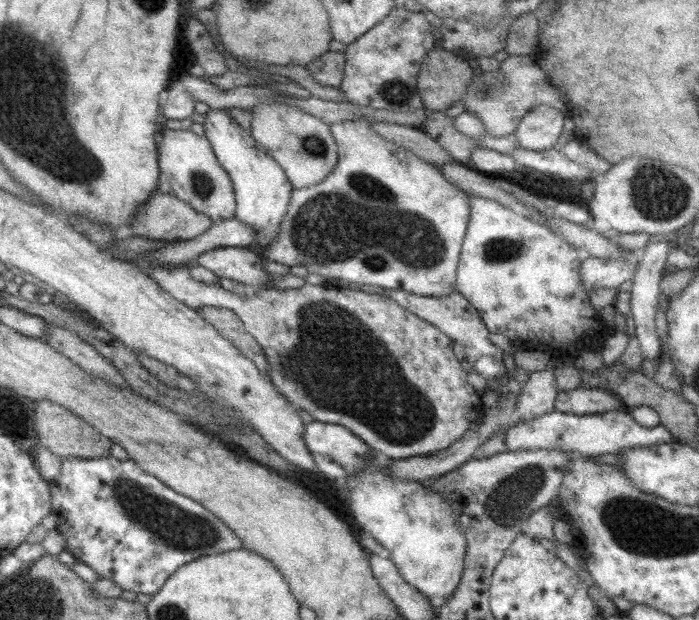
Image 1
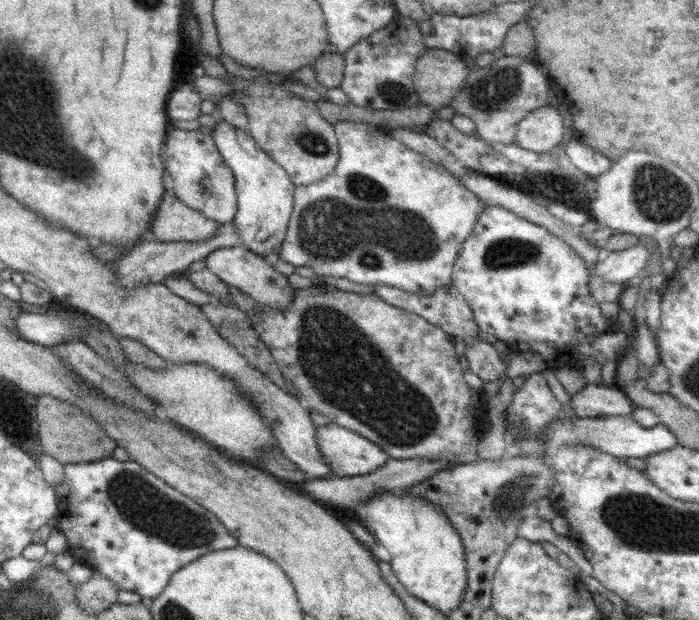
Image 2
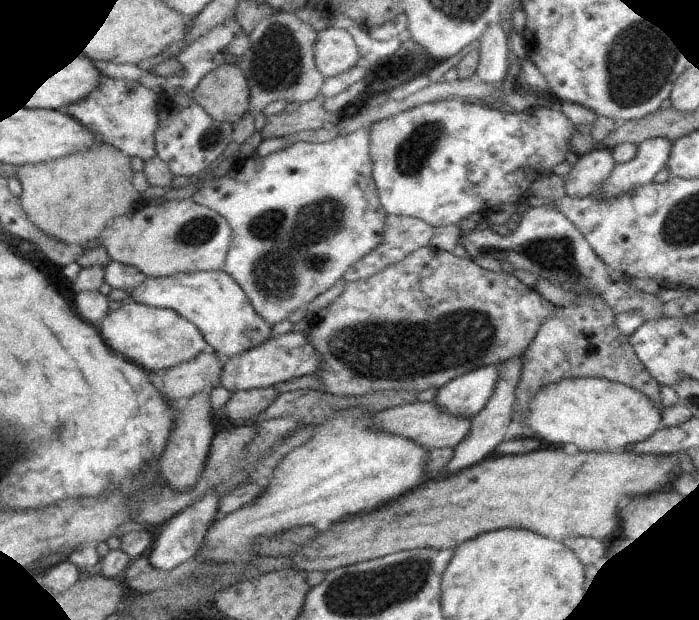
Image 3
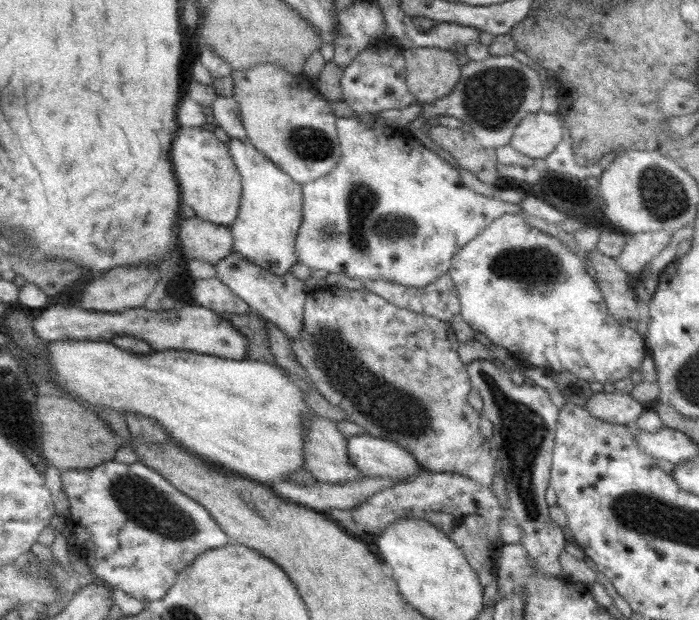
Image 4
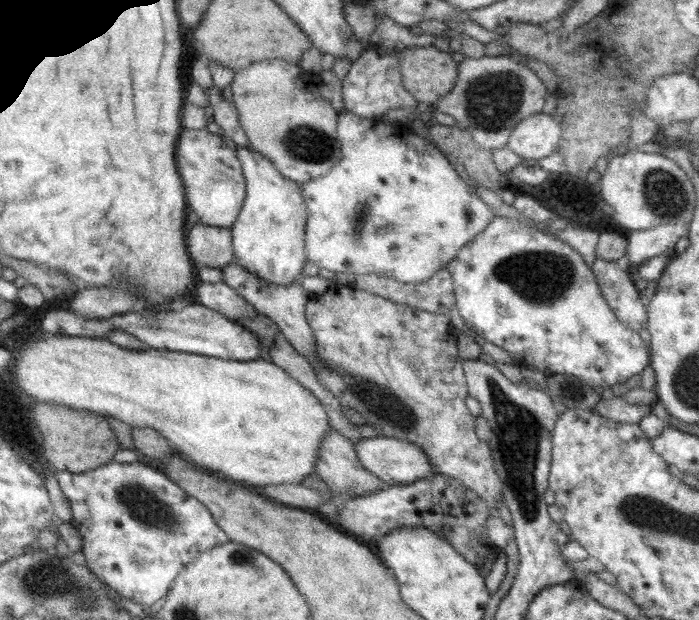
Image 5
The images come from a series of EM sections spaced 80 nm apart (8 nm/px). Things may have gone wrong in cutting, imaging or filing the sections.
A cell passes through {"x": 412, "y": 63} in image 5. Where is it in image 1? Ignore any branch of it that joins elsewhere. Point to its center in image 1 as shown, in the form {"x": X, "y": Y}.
{"x": 442, "y": 79}

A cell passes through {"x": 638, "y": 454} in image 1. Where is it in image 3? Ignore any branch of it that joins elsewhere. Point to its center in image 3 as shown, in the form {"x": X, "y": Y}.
{"x": 695, "y": 155}

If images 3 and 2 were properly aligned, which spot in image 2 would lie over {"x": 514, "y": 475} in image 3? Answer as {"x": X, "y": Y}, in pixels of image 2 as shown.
{"x": 329, "y": 542}

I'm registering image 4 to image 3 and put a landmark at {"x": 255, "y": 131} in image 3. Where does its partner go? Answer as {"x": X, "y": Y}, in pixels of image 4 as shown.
{"x": 426, "y": 123}

